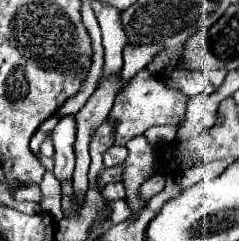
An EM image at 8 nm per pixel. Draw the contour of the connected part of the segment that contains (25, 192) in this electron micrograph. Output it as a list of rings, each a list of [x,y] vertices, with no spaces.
[[[30,185],[30,187],[20,187],[16,191],[16,199],[18,201],[34,201],[34,203],[42,203],[42,191],[38,185]]]

